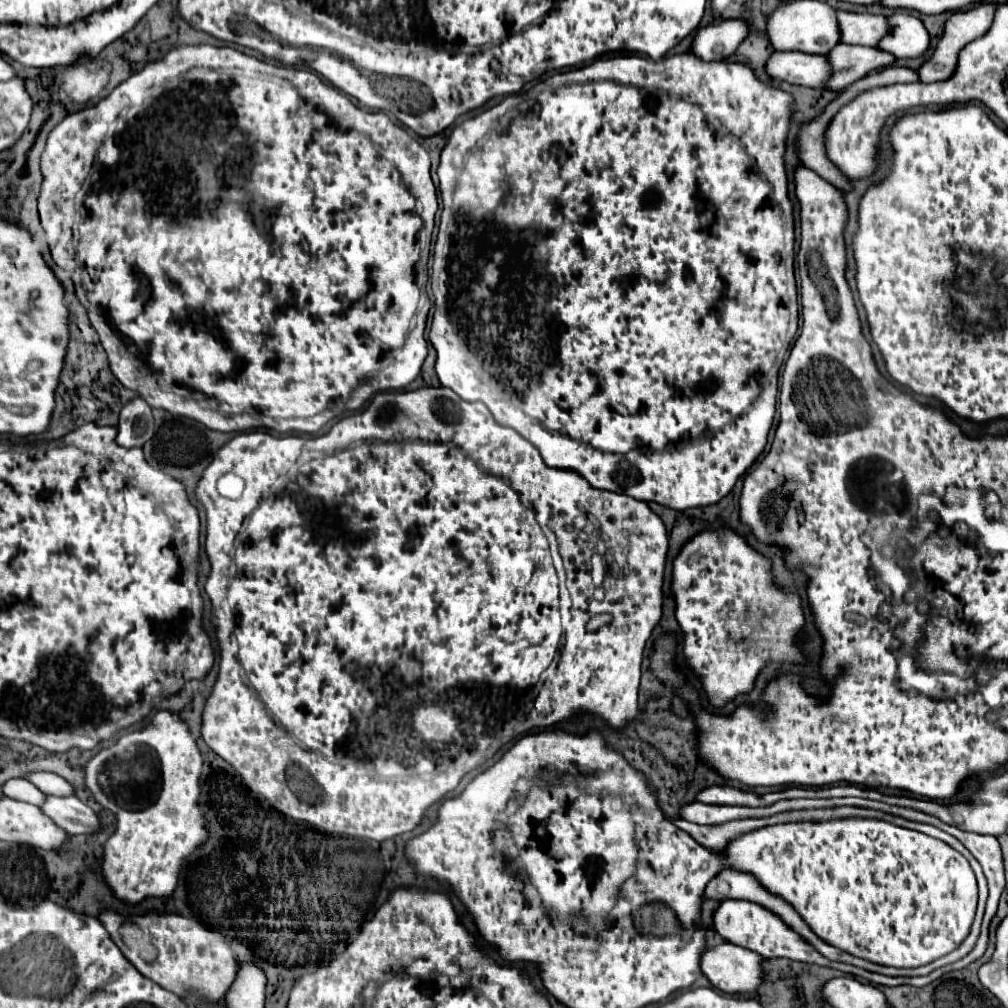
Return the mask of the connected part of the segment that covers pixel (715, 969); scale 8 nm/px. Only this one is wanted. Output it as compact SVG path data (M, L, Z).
M718 945L702 955L702 971L724 993L752 993L764 983L764 957L736 947Z

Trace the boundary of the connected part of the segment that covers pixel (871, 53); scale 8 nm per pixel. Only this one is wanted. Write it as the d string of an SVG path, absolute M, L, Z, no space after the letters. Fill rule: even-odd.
M840 43L832 53L828 53L834 75L830 79L830 89L840 91L852 85L854 81L862 79L864 75L888 67L896 61L892 53L886 53L878 47L866 47L866 45L846 45Z

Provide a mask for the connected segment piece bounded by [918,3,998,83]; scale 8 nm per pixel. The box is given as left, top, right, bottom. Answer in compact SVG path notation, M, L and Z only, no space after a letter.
M980 3L980 5L974 7L974 9L954 13L954 15L946 21L944 35L942 35L938 47L934 49L932 59L926 61L926 63L918 69L918 73L920 73L920 81L924 81L924 83L936 83L936 81L946 81L946 79L950 79L950 77L954 75L954 71L956 71L958 53L960 53L970 41L982 37L982 35L990 29L990 25L992 25L992 21L994 21L996 7L998 7L996 3Z

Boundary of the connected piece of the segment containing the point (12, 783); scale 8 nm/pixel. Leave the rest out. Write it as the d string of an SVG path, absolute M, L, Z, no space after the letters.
M10 779L4 785L4 795L12 797L16 801L32 803L32 805L42 805L46 801L46 795L28 779Z

